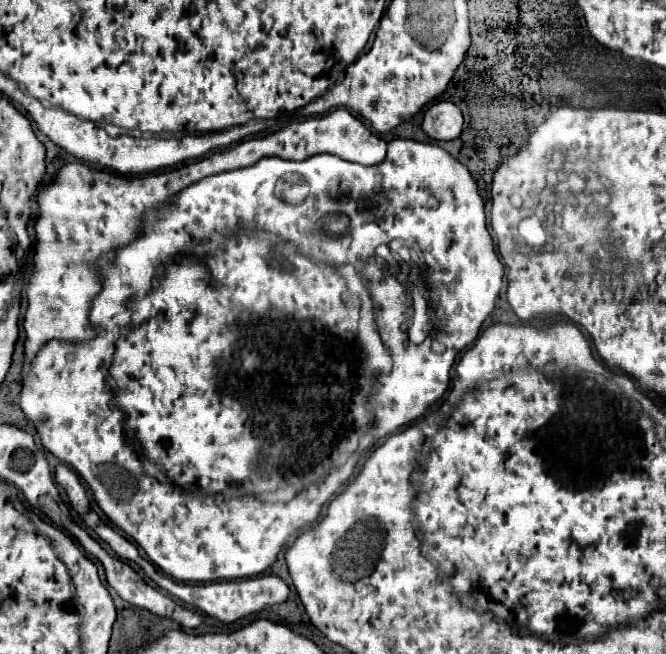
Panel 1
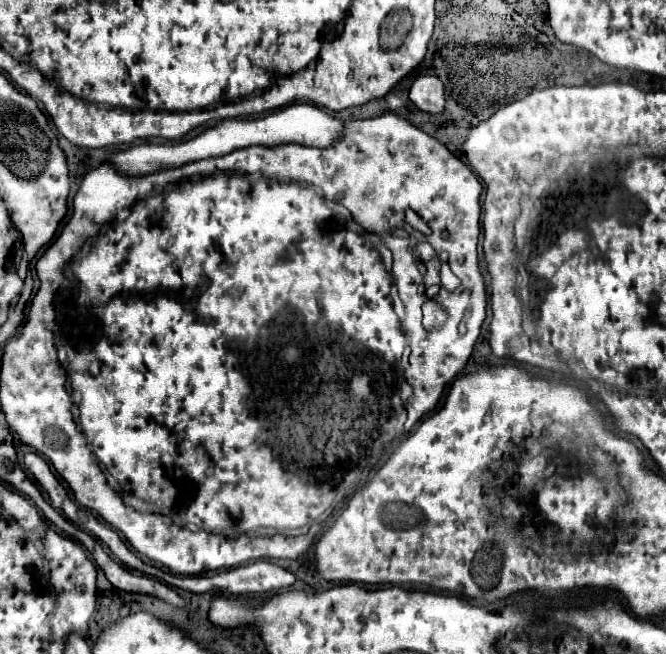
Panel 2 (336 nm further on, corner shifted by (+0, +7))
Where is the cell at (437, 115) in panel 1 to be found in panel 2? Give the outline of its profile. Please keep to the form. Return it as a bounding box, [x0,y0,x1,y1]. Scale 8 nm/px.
[409,74,445,114]

